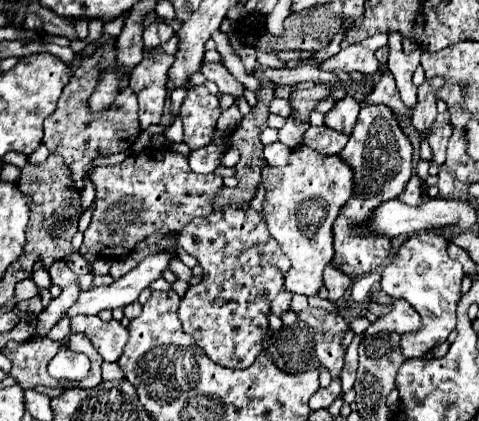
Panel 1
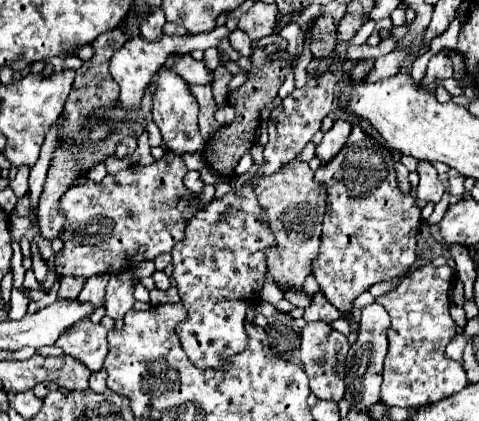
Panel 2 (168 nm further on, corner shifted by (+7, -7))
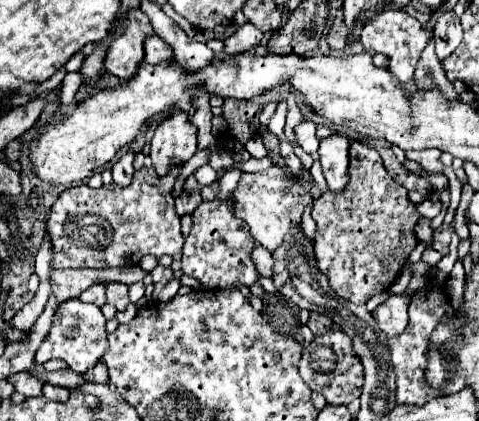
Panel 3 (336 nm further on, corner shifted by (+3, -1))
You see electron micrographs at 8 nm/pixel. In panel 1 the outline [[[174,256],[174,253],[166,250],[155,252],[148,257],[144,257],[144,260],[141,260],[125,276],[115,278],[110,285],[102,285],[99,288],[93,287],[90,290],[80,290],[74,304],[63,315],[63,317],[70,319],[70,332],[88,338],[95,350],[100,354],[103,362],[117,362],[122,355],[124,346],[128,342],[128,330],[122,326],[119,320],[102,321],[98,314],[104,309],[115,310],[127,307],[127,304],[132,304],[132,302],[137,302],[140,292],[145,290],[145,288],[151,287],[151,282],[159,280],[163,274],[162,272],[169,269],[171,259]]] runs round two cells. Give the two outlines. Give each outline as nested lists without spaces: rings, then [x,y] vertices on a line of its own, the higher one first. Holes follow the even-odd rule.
[[[159,251],[155,252],[148,257],[144,257],[131,272],[128,272],[125,276],[121,278],[118,277],[110,285],[102,285],[98,287],[90,288],[90,290],[80,290],[77,294],[77,298],[74,304],[71,305],[70,309],[65,311],[63,317],[67,319],[72,319],[73,316],[94,316],[98,315],[101,310],[109,309],[115,310],[118,308],[127,307],[127,304],[132,304],[132,302],[137,302],[140,292],[145,290],[145,288],[151,287],[151,282],[154,280],[159,280],[164,270],[169,269],[171,259],[175,256],[174,253],[169,251]]]
[[[98,315],[73,316],[70,332],[88,338],[103,362],[117,362],[129,338],[119,320],[102,321]]]

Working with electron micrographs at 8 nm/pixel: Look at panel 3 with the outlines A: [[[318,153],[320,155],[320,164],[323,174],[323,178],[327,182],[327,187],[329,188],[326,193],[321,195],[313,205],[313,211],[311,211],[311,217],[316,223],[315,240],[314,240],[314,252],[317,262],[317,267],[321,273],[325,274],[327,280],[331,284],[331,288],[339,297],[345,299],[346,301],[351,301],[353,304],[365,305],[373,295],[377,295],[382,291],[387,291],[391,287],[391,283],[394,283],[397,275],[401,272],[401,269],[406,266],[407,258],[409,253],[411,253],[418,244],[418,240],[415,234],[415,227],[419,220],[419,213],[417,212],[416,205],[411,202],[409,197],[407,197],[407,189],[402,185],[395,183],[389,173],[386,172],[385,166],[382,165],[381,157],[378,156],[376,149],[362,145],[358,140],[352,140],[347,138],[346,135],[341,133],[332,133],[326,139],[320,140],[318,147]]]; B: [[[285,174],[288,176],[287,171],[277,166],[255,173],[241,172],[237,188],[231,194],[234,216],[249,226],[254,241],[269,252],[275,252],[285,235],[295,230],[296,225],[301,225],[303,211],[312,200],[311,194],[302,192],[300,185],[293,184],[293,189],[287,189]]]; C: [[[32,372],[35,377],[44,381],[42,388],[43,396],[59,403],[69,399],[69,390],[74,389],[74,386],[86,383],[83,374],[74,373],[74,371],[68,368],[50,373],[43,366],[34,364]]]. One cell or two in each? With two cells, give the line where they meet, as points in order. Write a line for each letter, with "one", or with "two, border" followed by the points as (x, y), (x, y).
A: two, border (351, 141), (348, 148), (348, 182), (341, 192), (328, 191)
B: one
C: two, border (44, 383), (49, 382), (53, 385), (65, 386), (70, 389)

